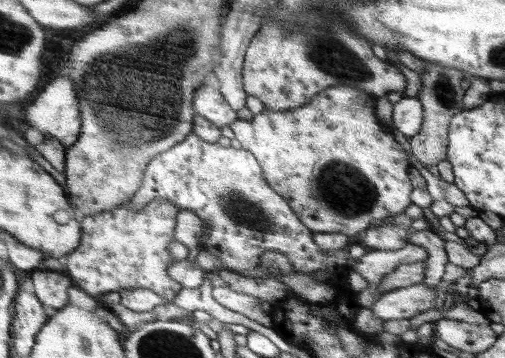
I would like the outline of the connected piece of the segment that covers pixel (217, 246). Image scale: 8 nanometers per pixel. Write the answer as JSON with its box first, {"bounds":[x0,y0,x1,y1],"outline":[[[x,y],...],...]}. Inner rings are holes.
{"bounds":[130,134,362,331],"outline":[[[190,134],[190,139],[186,139],[186,141],[181,141],[180,143],[177,143],[177,144],[178,144],[178,147],[172,146],[168,151],[165,151],[165,154],[158,155],[157,158],[155,158],[148,166],[146,166],[144,182],[141,184],[141,187],[137,191],[137,193],[134,194],[133,197],[130,199],[131,203],[133,203],[133,207],[137,207],[137,209],[142,209],[143,207],[148,206],[149,203],[153,201],[153,199],[162,197],[162,198],[169,199],[172,203],[176,203],[177,207],[180,207],[180,211],[182,209],[189,209],[190,211],[193,211],[203,221],[203,224],[205,223],[205,225],[207,225],[207,234],[205,235],[205,238],[203,239],[203,244],[205,245],[205,250],[208,251],[208,253],[210,253],[210,255],[214,255],[214,257],[217,257],[218,261],[221,261],[224,264],[224,267],[226,267],[226,270],[230,270],[231,272],[237,272],[238,274],[240,274],[240,273],[242,273],[242,271],[248,271],[248,269],[252,269],[252,267],[258,267],[259,263],[261,262],[261,255],[264,254],[265,251],[279,251],[280,253],[283,253],[290,260],[290,263],[292,264],[292,267],[293,267],[293,271],[296,271],[298,273],[303,273],[304,275],[309,275],[312,278],[315,277],[315,273],[318,273],[318,271],[322,271],[322,269],[327,269],[328,271],[331,271],[332,272],[332,275],[330,275],[331,280],[324,281],[324,283],[333,285],[337,289],[337,295],[333,300],[330,300],[329,302],[324,302],[324,303],[329,303],[330,305],[333,305],[333,311],[336,314],[336,317],[338,317],[338,319],[340,319],[340,321],[343,321],[346,325],[348,325],[354,331],[354,329],[352,327],[352,323],[353,323],[353,320],[355,319],[355,314],[357,313],[358,310],[360,310],[362,308],[362,305],[359,303],[359,299],[357,298],[358,293],[356,293],[355,291],[352,291],[351,289],[348,289],[347,285],[345,284],[345,283],[347,283],[347,278],[348,278],[349,272],[352,270],[351,269],[351,257],[349,255],[349,252],[344,251],[343,248],[339,249],[339,250],[330,250],[330,251],[323,250],[317,244],[316,240],[313,238],[313,231],[310,231],[310,228],[307,228],[305,226],[305,224],[303,224],[301,222],[301,218],[293,210],[290,203],[283,196],[278,195],[278,192],[274,191],[273,188],[271,188],[269,186],[269,183],[265,180],[265,176],[264,176],[264,172],[262,171],[262,168],[260,168],[260,165],[257,163],[254,155],[252,155],[252,153],[250,151],[246,151],[246,149],[244,149],[244,148],[237,149],[232,146],[223,147],[218,142],[208,143],[206,140],[203,140],[201,138],[201,136],[196,135],[196,134],[194,134],[194,135]]]}

